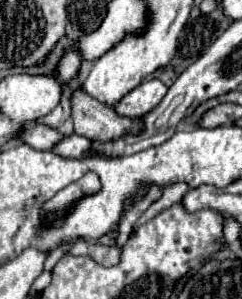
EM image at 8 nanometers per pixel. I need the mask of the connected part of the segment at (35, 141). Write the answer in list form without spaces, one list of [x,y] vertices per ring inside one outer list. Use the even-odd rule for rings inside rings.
[[[35,123],[33,127],[25,127],[23,131],[17,133],[17,139],[21,143],[27,143],[33,149],[41,149],[41,151],[49,151],[57,141],[61,141],[61,137],[63,135],[57,129],[51,129],[39,123]]]

